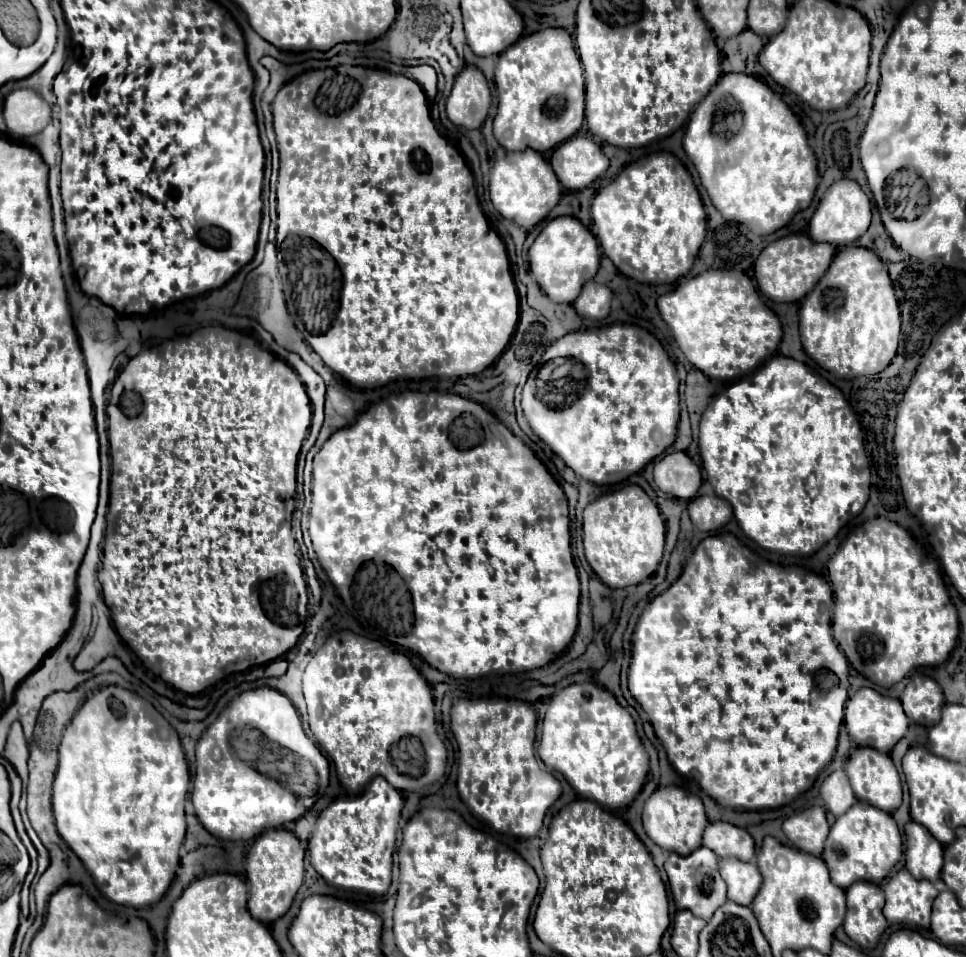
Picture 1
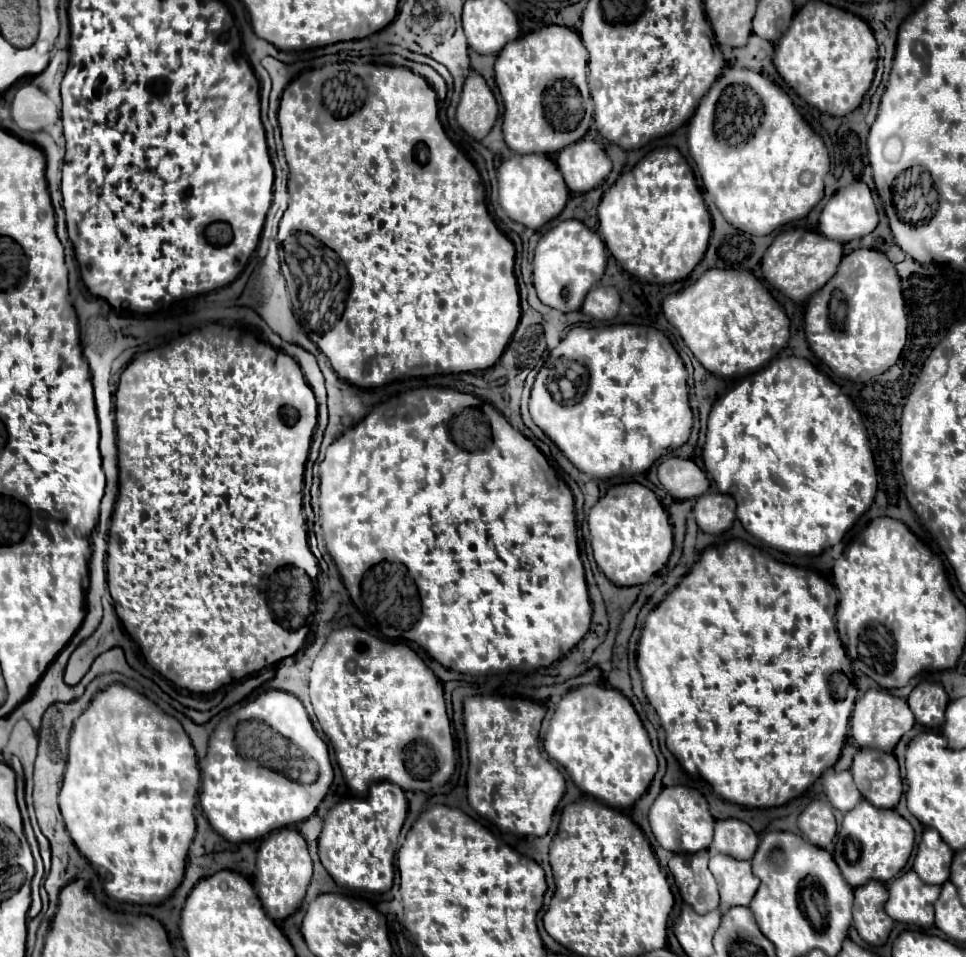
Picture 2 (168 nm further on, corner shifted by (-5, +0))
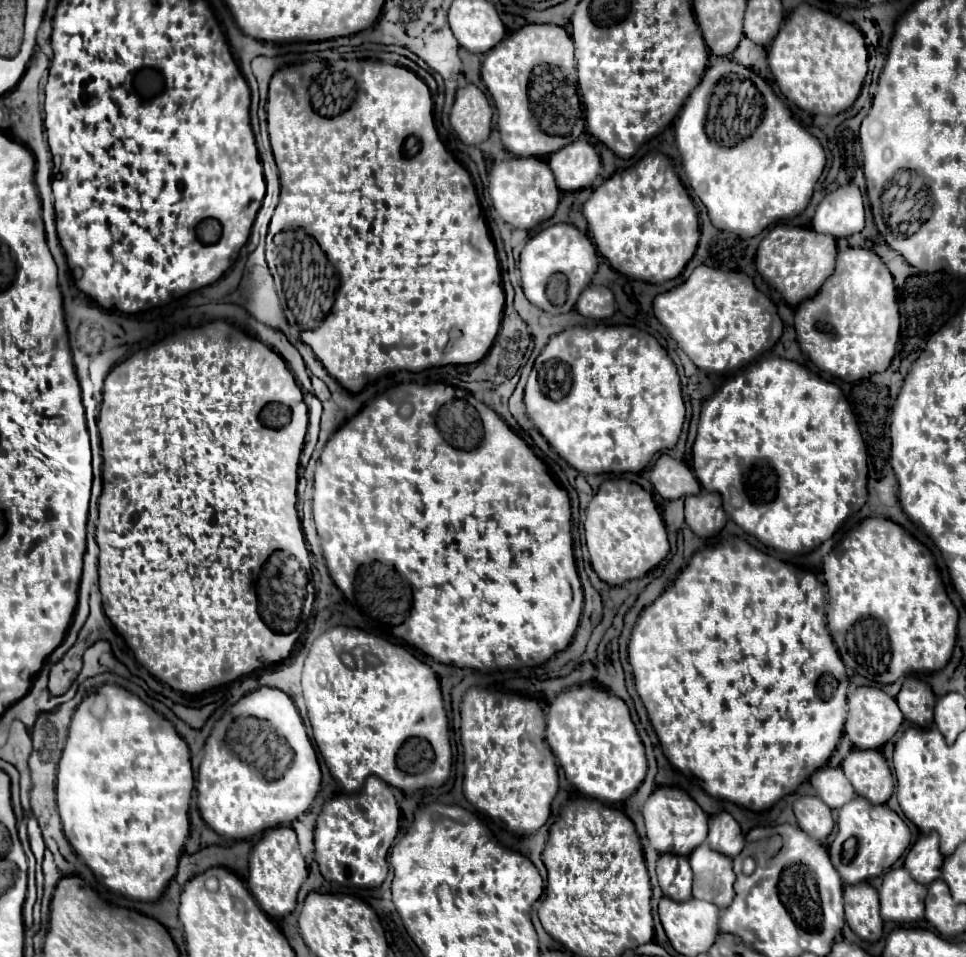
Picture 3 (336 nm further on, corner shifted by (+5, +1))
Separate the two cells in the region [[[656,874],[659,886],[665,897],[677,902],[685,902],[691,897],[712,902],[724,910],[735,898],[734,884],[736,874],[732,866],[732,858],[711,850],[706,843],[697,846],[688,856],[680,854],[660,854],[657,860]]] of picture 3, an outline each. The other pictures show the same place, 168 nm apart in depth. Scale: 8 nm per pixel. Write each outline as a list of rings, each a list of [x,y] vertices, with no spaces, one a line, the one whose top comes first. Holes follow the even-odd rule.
[[[703,843],[688,855],[688,860],[693,872],[693,897],[712,902],[720,911],[727,908],[735,898],[732,858]]]
[[[660,854],[656,874],[659,886],[665,897],[677,902],[685,902],[693,897],[693,872],[688,856],[680,854]]]

